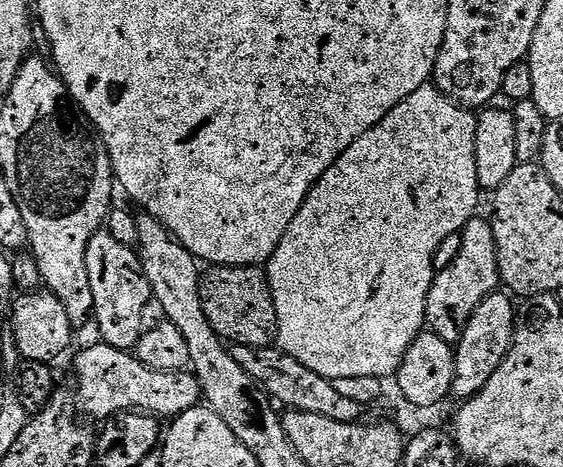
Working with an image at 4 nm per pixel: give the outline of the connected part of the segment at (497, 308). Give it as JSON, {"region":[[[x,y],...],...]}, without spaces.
{"region":[[[494,293],[488,295],[486,299],[475,309],[475,313],[470,315],[464,324],[465,332],[461,335],[461,340],[455,343],[455,378],[451,390],[452,398],[468,401],[477,395],[489,384],[489,379],[501,367],[501,363],[505,360],[505,356],[509,354],[509,348],[515,342],[515,331],[513,335],[513,303],[514,300],[508,294]]]}

